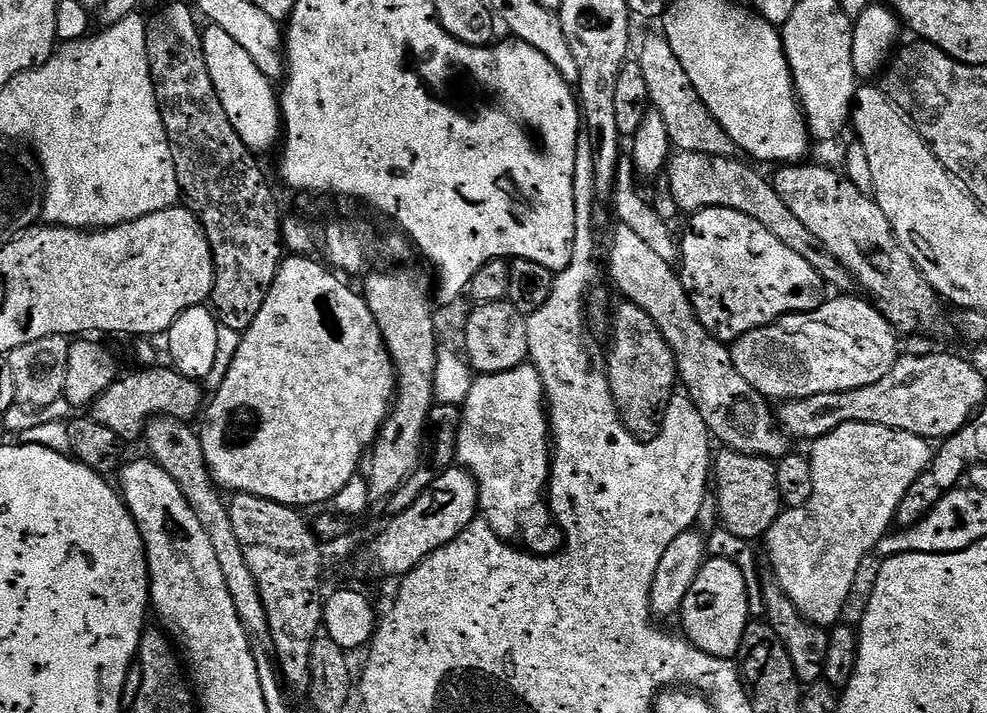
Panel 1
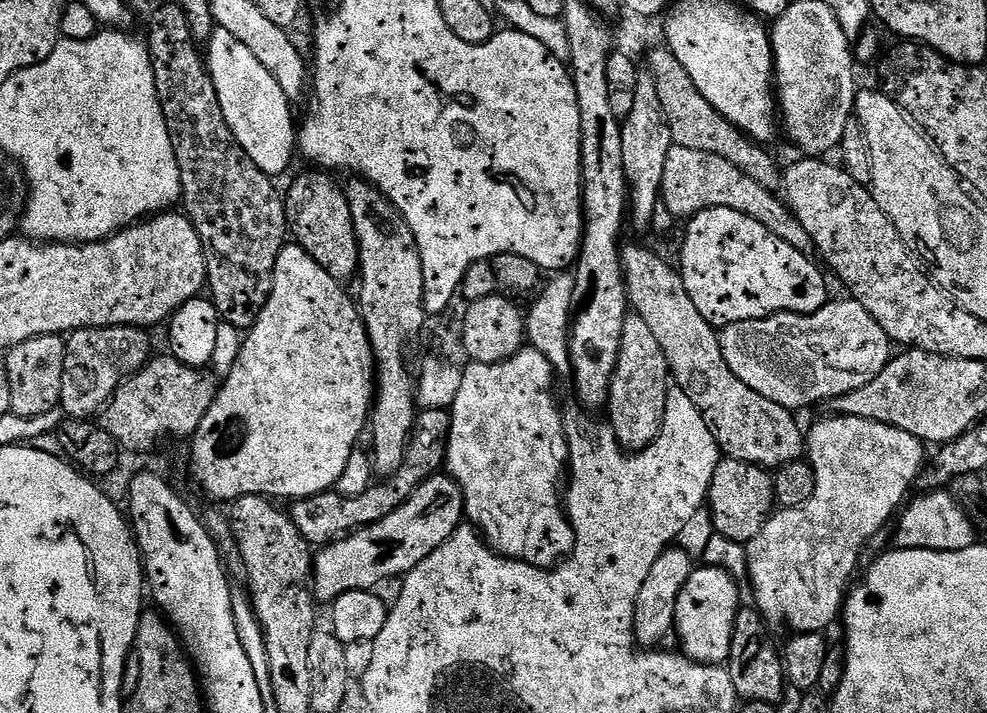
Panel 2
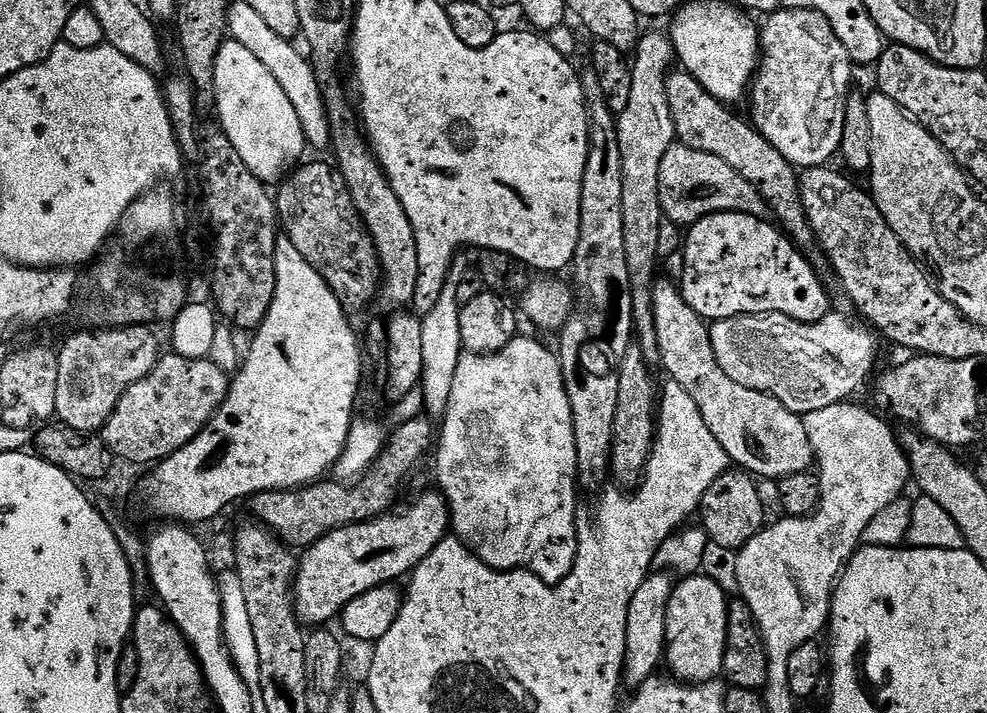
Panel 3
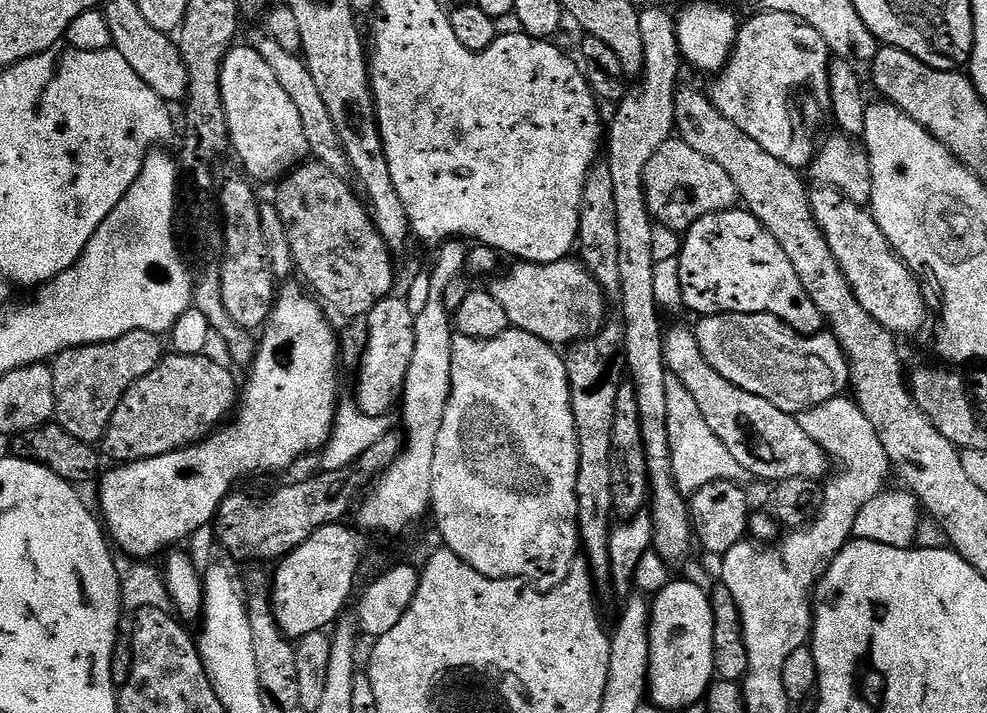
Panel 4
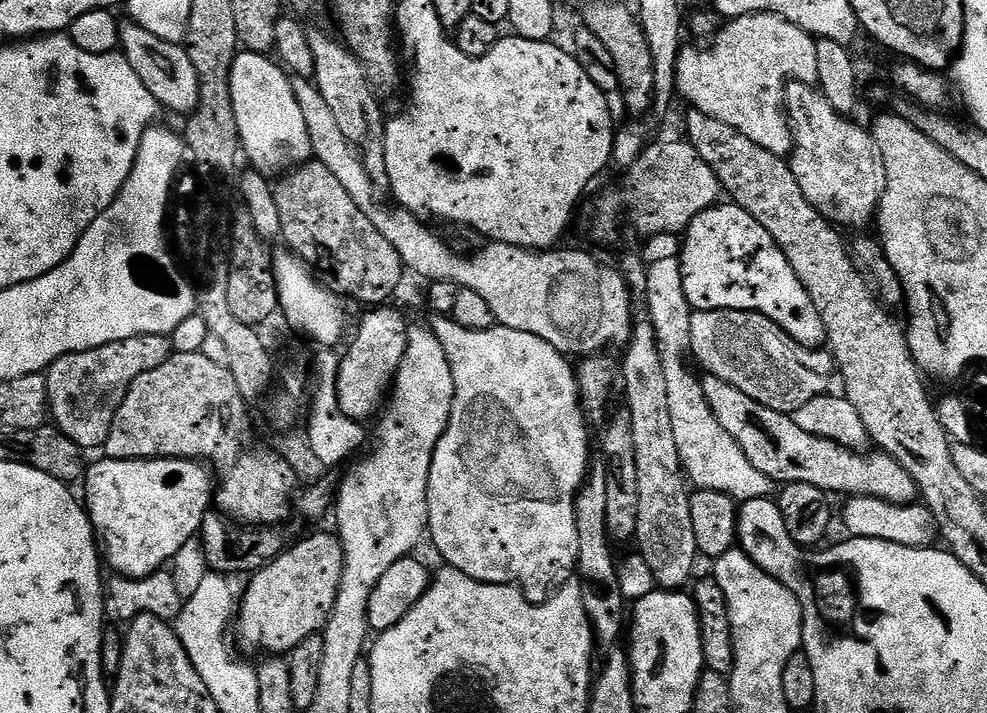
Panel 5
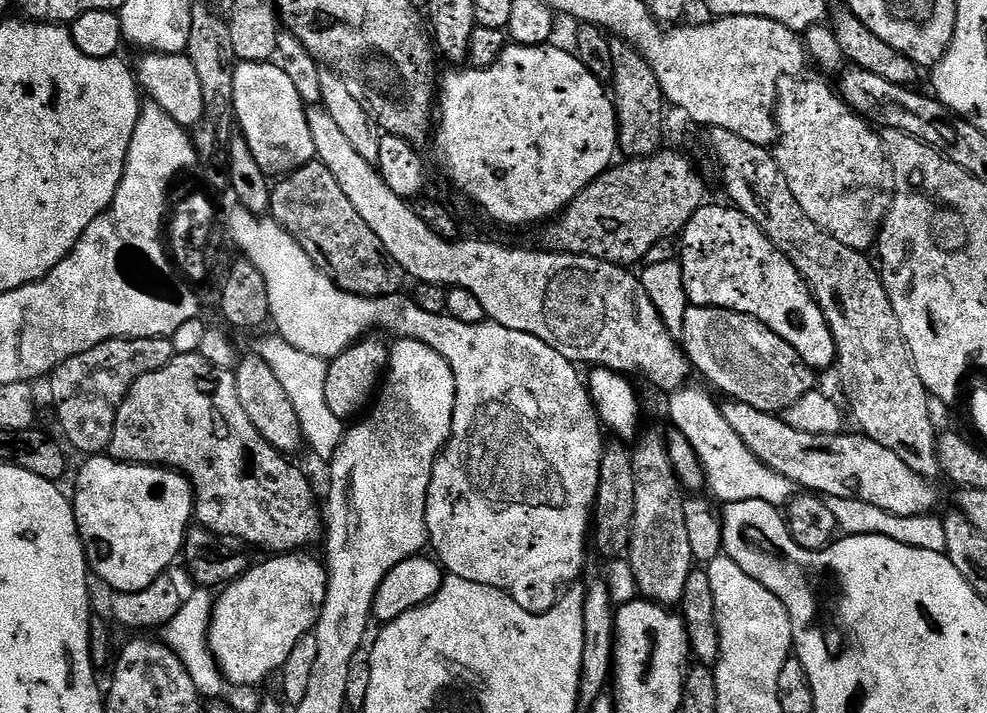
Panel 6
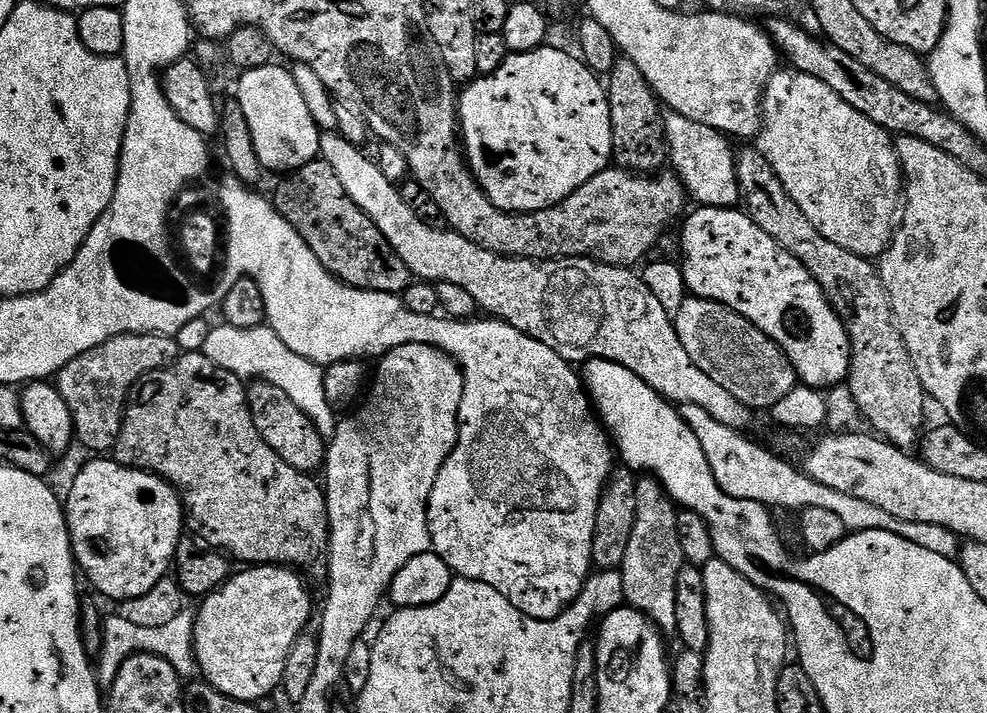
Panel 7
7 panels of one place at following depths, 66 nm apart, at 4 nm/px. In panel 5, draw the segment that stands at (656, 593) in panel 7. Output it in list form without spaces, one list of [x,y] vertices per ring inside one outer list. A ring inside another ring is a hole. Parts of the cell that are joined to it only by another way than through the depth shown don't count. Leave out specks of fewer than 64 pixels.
[[[637,319],[633,323],[632,337],[623,352],[620,376],[628,399],[626,410],[632,419],[628,425],[630,434],[634,434],[634,467],[638,473],[638,526],[634,544],[640,547],[640,556],[660,583],[657,585],[664,590],[680,590],[688,579],[693,579],[698,553],[690,519],[690,488],[678,454],[678,441],[674,439],[674,421],[670,418],[666,370],[662,370],[660,344],[650,319]]]

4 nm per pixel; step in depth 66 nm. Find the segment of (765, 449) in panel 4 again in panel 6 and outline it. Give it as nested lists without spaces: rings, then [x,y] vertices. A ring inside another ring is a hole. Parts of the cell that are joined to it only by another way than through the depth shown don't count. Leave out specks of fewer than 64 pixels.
[[[728,400],[722,408],[726,422],[734,426],[734,434],[742,438],[744,445],[751,450],[770,470],[782,474],[792,480],[793,485],[801,489],[823,494],[825,497],[854,498],[858,502],[870,502],[870,506],[878,506],[878,510],[886,510],[899,516],[926,516],[933,511],[936,504],[936,492],[933,481],[924,476],[914,474],[898,454],[886,450],[886,446],[878,446],[870,437],[863,434],[848,436],[818,436],[815,432],[804,432],[801,428],[790,426],[779,415],[762,410],[754,410],[754,406],[746,406],[737,400]]]

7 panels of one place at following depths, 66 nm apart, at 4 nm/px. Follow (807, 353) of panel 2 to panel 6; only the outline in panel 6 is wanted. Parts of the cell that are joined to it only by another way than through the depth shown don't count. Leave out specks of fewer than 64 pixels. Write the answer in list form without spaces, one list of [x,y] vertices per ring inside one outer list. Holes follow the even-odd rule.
[[[689,306],[686,310],[684,335],[682,337],[684,355],[688,357],[689,365],[696,368],[713,384],[711,387],[717,393],[725,392],[728,400],[737,400],[746,406],[754,406],[754,410],[783,414],[787,408],[794,406],[802,394],[813,391],[817,387],[817,373],[802,362],[800,355],[774,330],[770,330],[753,316],[736,312],[733,308],[697,308]]]

